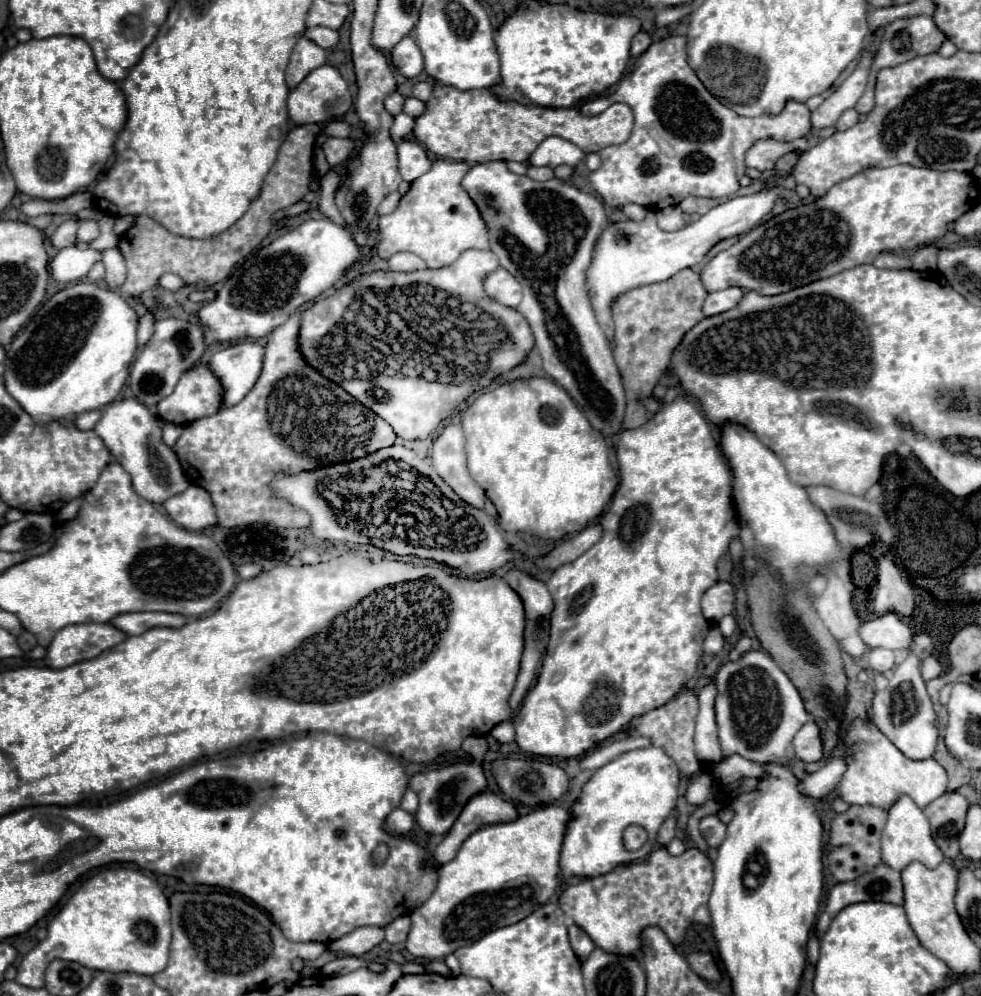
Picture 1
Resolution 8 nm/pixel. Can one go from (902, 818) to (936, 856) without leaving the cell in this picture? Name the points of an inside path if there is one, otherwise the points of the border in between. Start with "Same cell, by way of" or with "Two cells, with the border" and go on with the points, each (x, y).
Same cell, by way of (923, 838)

